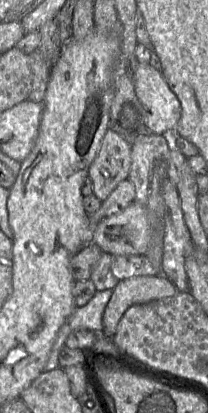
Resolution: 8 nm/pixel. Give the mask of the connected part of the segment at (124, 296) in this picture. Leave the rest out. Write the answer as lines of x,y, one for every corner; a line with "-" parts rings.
162,274
135,276
119,281
103,313
102,333
112,337
123,314
132,305
169,298
177,292
175,285

